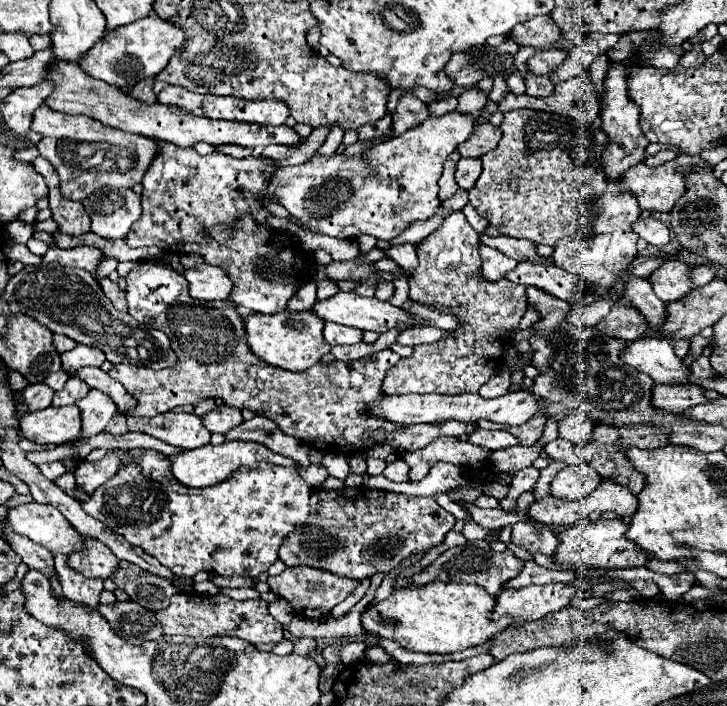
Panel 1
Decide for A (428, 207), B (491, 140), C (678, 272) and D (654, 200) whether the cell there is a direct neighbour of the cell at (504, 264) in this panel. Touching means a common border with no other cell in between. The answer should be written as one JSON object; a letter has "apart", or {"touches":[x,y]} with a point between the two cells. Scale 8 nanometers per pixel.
{"A":"apart","B":"apart","C":"apart","D":"apart"}

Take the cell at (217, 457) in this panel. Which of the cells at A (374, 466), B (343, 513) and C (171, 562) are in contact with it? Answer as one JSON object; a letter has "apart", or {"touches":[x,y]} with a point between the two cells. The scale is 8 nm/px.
{"A":"apart","B":"apart","C":{"touches":[218,481]}}

